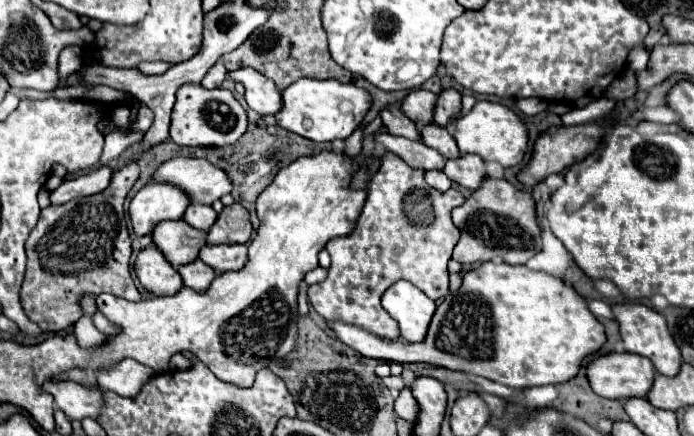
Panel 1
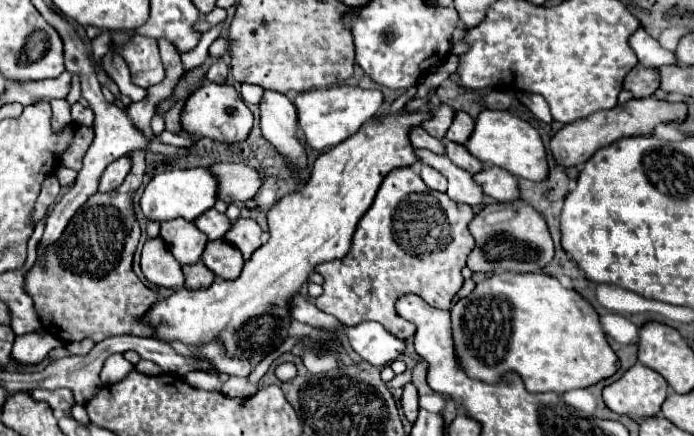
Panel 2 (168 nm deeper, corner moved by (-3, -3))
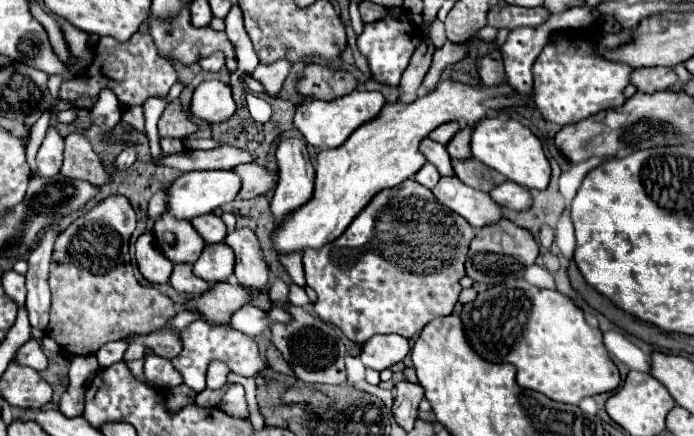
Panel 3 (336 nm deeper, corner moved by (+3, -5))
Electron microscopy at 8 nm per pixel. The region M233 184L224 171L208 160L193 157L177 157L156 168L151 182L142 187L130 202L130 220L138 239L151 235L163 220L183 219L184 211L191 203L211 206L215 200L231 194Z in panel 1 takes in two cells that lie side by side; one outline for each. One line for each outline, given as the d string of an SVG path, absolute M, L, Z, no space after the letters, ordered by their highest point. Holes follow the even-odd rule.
M193 157L172 158L158 165L151 182L175 185L186 193L190 203L207 206L231 194L233 189L224 171L208 160Z
M150 182L130 202L130 220L138 239L151 235L163 220L183 219L190 203L181 188L172 184Z

